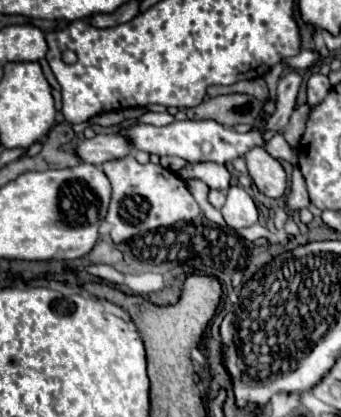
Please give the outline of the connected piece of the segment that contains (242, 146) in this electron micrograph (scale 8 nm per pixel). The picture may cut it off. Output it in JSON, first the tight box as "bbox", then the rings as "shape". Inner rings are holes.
{"bbox":[122,120,262,164],"shape":[[[182,120],[172,122],[168,126],[148,126],[148,124],[134,124],[128,130],[122,130],[138,150],[146,150],[158,156],[180,156],[188,162],[218,162],[228,164],[238,156],[244,156],[250,148],[262,146],[262,130],[252,130],[246,134],[238,134],[236,130],[222,126],[214,120]]]}

